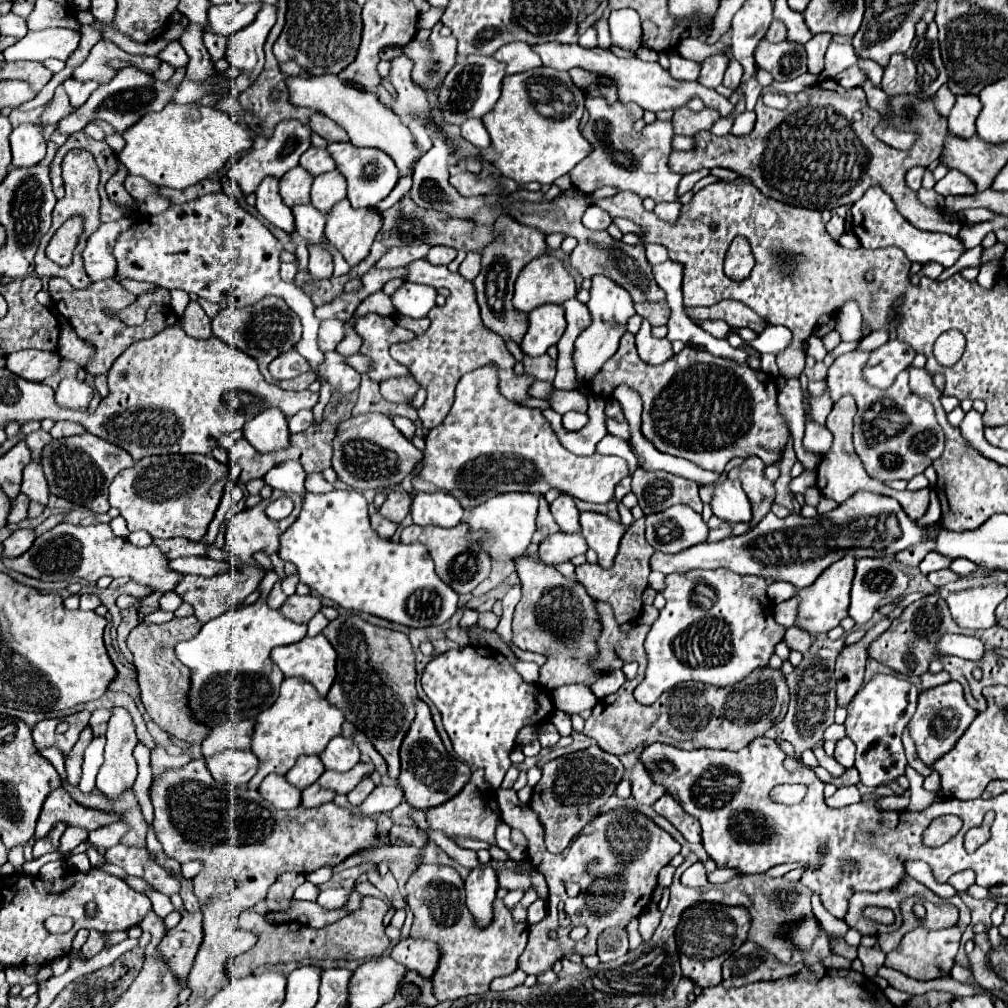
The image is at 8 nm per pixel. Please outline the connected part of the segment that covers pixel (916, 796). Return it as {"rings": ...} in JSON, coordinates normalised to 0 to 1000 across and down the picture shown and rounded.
{"rings":[[[905,761],[899,763],[899,771],[901,771],[901,775],[903,775],[903,799],[899,801],[899,805],[913,805],[913,803],[917,803],[919,799],[935,793],[935,789],[921,787],[921,785],[915,783],[917,771],[915,771],[911,765],[907,765]]]}

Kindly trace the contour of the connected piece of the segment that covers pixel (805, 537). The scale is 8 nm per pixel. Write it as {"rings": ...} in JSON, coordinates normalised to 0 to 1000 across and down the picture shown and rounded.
{"rings":[[[851,487],[841,497],[831,501],[819,511],[800,515],[796,511],[782,511],[780,515],[770,513],[768,509],[760,511],[748,525],[734,533],[722,533],[712,539],[694,539],[677,549],[655,549],[651,547],[645,553],[645,564],[665,568],[681,568],[687,564],[724,564],[732,570],[750,570],[768,576],[780,576],[788,582],[806,580],[817,564],[837,551],[853,553],[877,553],[897,547],[901,541],[913,539],[919,531],[919,523],[911,523],[905,515],[899,513],[891,497]]]}

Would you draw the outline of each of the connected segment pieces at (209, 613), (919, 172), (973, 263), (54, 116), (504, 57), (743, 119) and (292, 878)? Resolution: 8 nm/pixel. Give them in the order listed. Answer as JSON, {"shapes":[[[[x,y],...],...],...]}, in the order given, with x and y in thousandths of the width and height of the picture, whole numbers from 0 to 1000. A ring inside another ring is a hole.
{"shapes":[[[[246,561],[246,563],[240,563],[238,566],[228,566],[228,568],[222,568],[222,570],[216,570],[216,572],[196,572],[196,570],[183,570],[183,574],[177,578],[177,582],[173,584],[185,598],[188,598],[192,602],[192,612],[198,616],[198,618],[204,618],[216,610],[220,610],[222,606],[226,604],[234,604],[240,594],[244,594],[250,586],[256,584],[256,578],[258,574],[262,572],[260,566],[256,566],[254,563]]],[[[905,166],[905,168],[899,172],[899,184],[901,184],[905,189],[911,189],[911,188],[913,188],[913,182],[915,182],[915,174],[917,174],[917,166]]],[[[972,243],[966,245],[966,247],[960,247],[960,249],[950,257],[950,261],[946,261],[942,267],[938,267],[931,277],[937,279],[937,277],[944,275],[946,271],[950,271],[950,269],[956,267],[956,265],[972,265],[972,253],[974,253],[974,245],[972,245]]],[[[60,84],[60,86],[56,88],[56,92],[54,92],[54,98],[52,98],[50,106],[42,112],[40,120],[42,120],[44,124],[48,124],[48,122],[58,122],[60,118],[63,118],[65,114],[69,114],[71,110],[73,110],[73,106],[67,102],[67,94],[65,94],[63,86]]],[[[510,41],[506,45],[500,45],[498,49],[494,49],[490,53],[490,57],[494,61],[502,63],[502,72],[504,74],[526,70],[526,68],[538,64],[536,57],[528,51],[528,47],[522,45],[522,43],[516,43],[516,41]]],[[[738,110],[728,118],[728,124],[726,124],[724,132],[740,134],[740,132],[744,132],[748,128],[748,120],[750,120],[750,114],[746,110]]],[[[280,866],[274,876],[268,880],[266,884],[266,892],[274,892],[274,894],[280,894],[280,892],[290,892],[292,888],[292,882],[296,878],[300,878],[304,874],[304,870],[300,866]]]]}

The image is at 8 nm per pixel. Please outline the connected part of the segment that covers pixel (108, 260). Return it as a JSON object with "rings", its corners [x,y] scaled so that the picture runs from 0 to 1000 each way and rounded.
{"rings":[[[121,215],[115,221],[101,221],[95,231],[87,235],[85,247],[81,249],[83,269],[89,273],[91,281],[113,275],[115,258],[111,255],[111,245],[115,235],[133,221],[133,215]]]}

